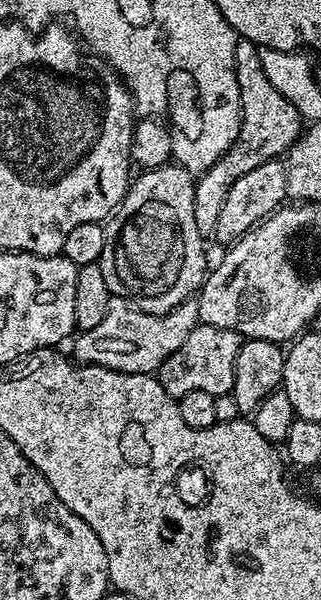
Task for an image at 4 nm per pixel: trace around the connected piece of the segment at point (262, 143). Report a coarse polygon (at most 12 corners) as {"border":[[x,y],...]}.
{"border":[[238,39],[243,135],[195,184],[216,226],[231,186],[288,153],[299,110],[263,72],[258,45]]}

